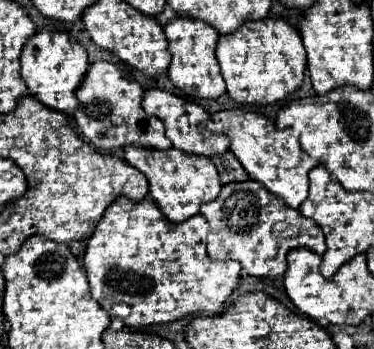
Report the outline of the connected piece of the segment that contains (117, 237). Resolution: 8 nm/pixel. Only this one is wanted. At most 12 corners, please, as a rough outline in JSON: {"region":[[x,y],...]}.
{"region":[[119,197],[85,249],[91,297],[131,329],[217,315],[241,267],[199,213]]}

